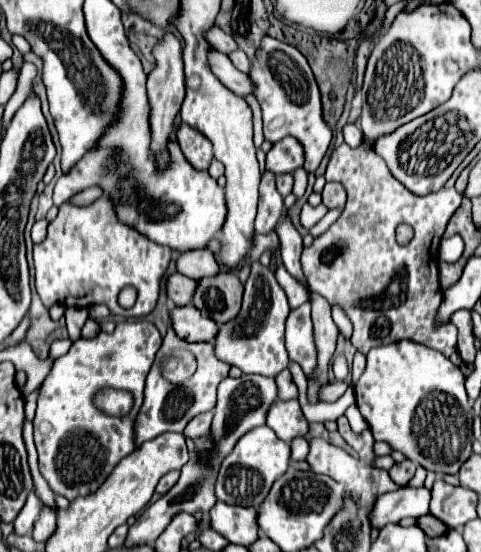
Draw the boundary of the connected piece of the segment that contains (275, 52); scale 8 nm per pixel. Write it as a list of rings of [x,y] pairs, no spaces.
[[[266,35],[260,47],[256,49],[248,77],[254,85],[252,95],[258,99],[262,107],[264,139],[276,143],[284,137],[294,137],[304,149],[304,169],[308,173],[314,173],[324,153],[328,151],[328,145],[332,141],[332,131],[322,119],[320,91],[306,57],[296,47],[280,43],[278,39]]]

